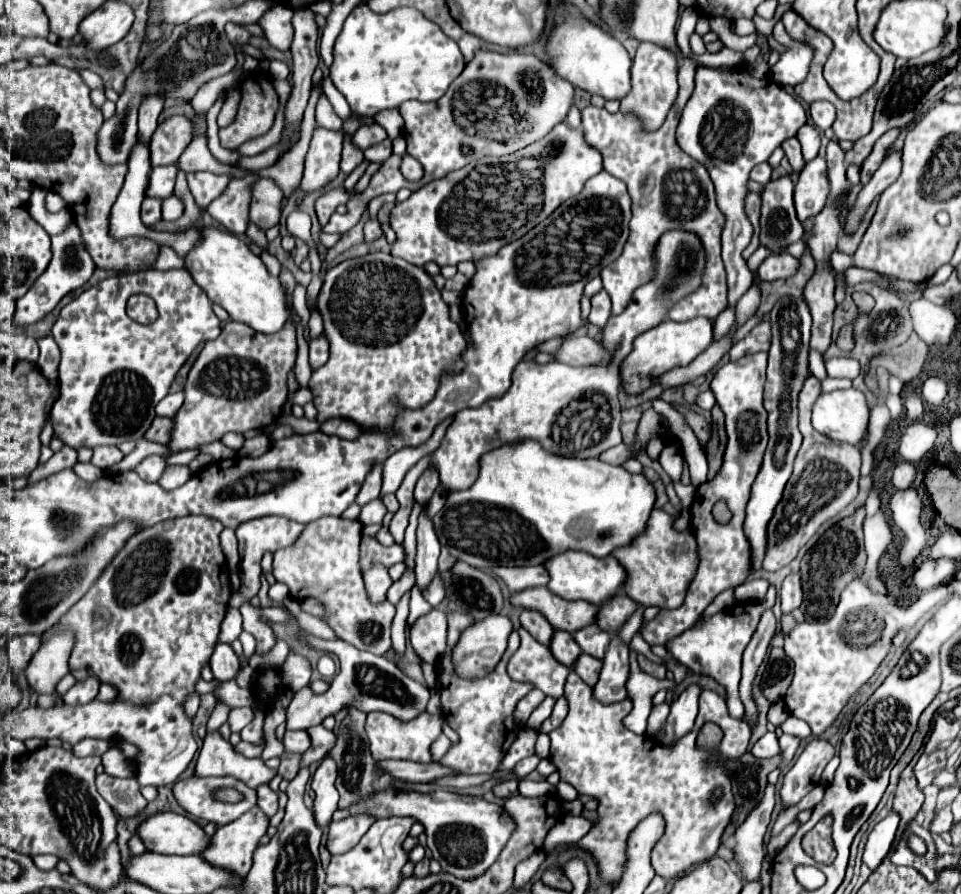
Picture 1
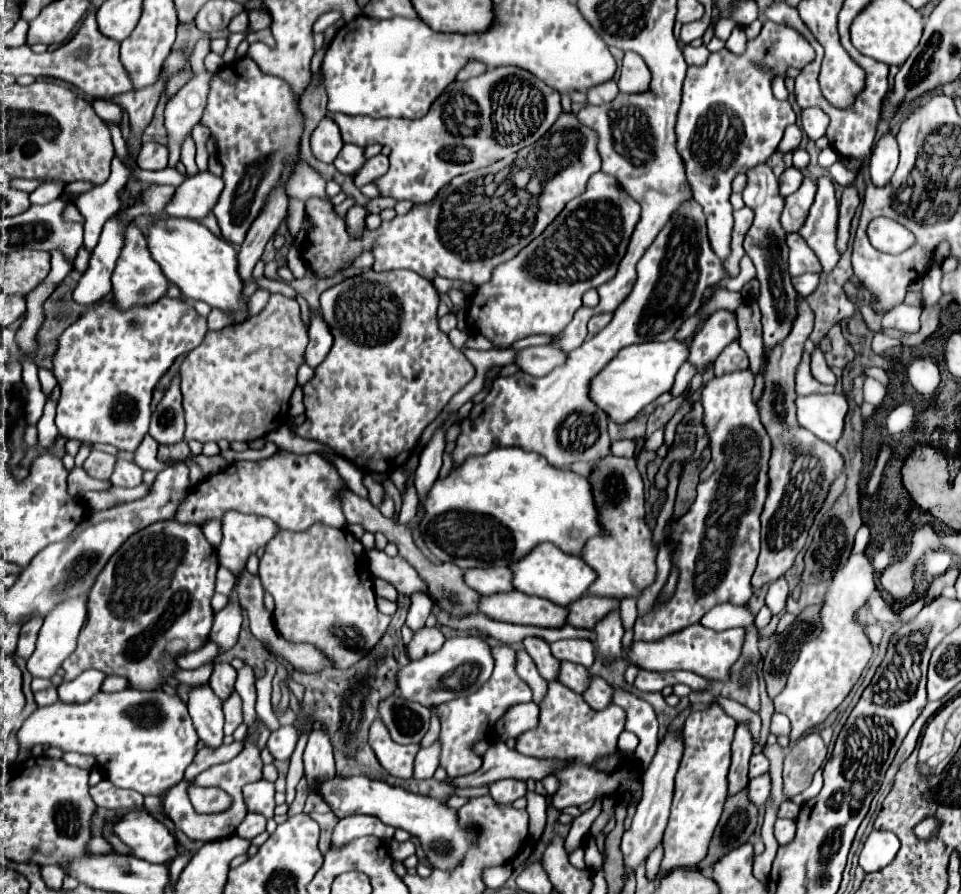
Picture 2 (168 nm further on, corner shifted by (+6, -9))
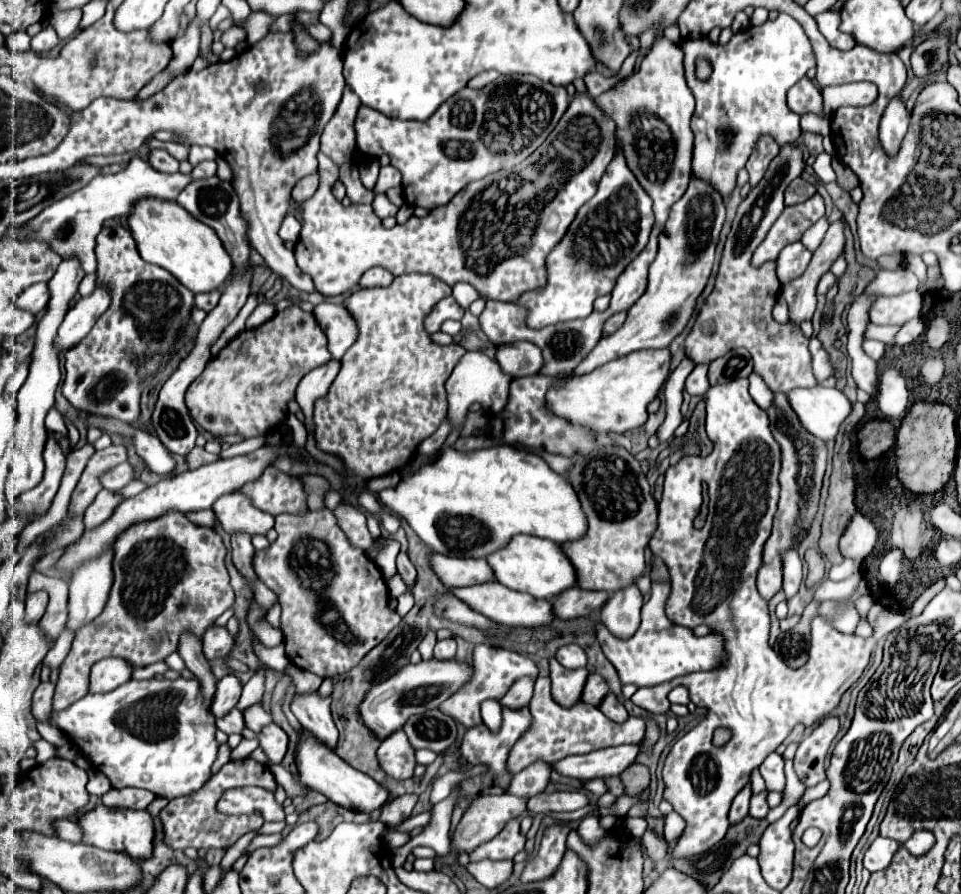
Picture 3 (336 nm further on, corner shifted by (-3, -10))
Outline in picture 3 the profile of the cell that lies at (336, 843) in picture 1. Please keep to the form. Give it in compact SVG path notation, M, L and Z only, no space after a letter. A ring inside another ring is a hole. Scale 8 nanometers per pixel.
M401 795L397 799L393 799L381 813L381 821L387 825L387 827L393 827L393 825L399 825L401 821L405 821L407 817L411 817L411 811L417 803L419 795Z

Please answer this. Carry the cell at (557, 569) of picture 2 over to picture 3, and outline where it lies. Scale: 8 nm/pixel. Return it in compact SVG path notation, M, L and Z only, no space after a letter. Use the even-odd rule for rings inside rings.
M515 535L505 547L491 553L487 557L487 563L493 571L495 581L513 591L529 593L537 599L553 599L557 597L557 593L563 593L563 589L575 585L575 569L555 541L545 541L529 535Z

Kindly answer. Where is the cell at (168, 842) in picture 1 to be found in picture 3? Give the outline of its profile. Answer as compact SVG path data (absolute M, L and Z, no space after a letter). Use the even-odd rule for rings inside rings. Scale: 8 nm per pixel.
M99 805L77 817L77 825L83 833L85 845L95 845L105 851L119 851L137 859L147 859L153 853L153 821L147 811L133 811L123 807L109 809Z

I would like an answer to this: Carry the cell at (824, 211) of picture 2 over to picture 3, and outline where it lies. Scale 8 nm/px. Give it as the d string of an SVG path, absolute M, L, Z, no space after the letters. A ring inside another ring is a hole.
M823 217L823 219L817 221L811 229L807 229L807 231L803 233L803 237L801 237L803 247L809 249L809 251L815 251L815 249L821 245L821 241L823 241L823 237L825 237L825 233L827 233L827 227L829 227L829 221L827 221L827 217Z

